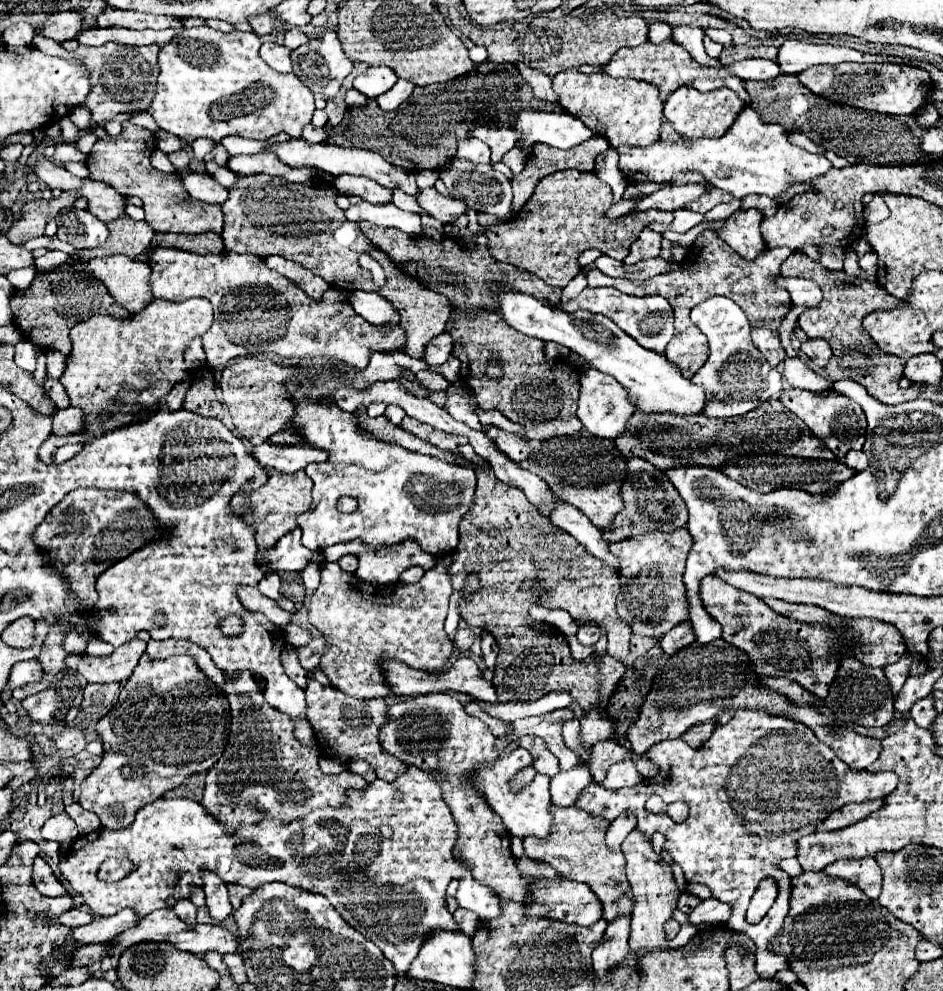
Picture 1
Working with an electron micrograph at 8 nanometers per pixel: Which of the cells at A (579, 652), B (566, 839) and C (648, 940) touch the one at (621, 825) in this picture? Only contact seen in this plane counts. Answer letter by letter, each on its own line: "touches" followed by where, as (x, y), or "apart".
A: apart
B: touches (605, 841)
C: touches (625, 837)

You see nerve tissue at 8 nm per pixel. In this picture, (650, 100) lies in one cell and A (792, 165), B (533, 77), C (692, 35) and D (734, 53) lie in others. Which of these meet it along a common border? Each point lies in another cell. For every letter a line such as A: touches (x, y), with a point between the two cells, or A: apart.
A: touches (637, 145)
B: touches (553, 90)
C: apart
D: apart

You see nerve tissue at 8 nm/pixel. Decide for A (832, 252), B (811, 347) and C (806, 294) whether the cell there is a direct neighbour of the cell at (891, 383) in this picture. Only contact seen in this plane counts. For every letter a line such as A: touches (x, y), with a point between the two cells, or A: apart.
A: touches (828, 268)
B: touches (827, 344)
C: touches (808, 279)

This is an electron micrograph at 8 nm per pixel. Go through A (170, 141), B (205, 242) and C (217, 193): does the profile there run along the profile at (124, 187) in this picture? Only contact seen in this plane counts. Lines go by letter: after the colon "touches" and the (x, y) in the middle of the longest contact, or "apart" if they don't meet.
A: touches (156, 140)
B: touches (188, 233)
C: touches (193, 197)

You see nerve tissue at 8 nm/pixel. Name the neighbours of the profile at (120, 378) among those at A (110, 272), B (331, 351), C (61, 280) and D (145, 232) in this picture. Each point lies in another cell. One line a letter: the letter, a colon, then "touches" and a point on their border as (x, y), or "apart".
A: touches (143, 307)
B: touches (189, 299)
C: touches (93, 315)
D: apart

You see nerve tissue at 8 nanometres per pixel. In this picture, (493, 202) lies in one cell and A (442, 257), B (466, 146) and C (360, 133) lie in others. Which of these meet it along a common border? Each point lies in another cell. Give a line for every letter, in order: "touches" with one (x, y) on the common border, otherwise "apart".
A: apart
B: touches (472, 161)
C: touches (446, 162)

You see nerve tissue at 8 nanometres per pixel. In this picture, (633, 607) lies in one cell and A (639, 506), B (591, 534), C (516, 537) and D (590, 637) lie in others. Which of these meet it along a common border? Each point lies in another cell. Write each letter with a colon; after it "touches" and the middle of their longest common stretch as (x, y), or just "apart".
A: touches (646, 532)
B: touches (614, 555)
C: touches (615, 605)
D: apart

